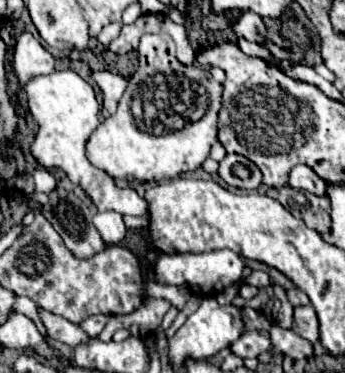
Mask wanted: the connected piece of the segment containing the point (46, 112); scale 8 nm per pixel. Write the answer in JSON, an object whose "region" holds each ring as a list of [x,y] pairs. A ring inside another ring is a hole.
{"region":[[[55,71],[51,75],[41,75],[25,85],[29,97],[29,111],[39,123],[37,137],[31,145],[33,157],[43,167],[59,167],[67,173],[71,183],[79,185],[87,197],[93,201],[97,211],[119,211],[119,213],[147,213],[147,201],[137,195],[135,189],[119,187],[115,179],[97,169],[85,153],[87,139],[99,125],[99,103],[95,99],[93,87],[83,81],[75,71]]]}

